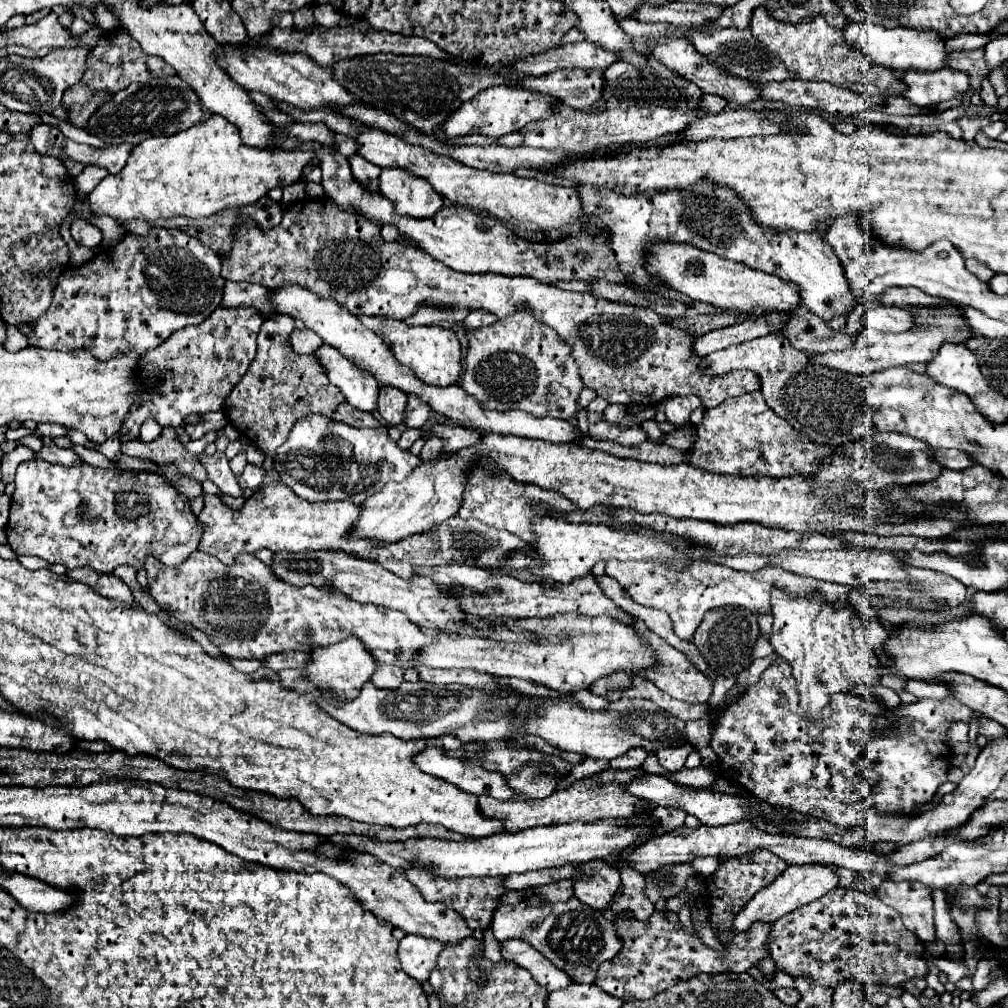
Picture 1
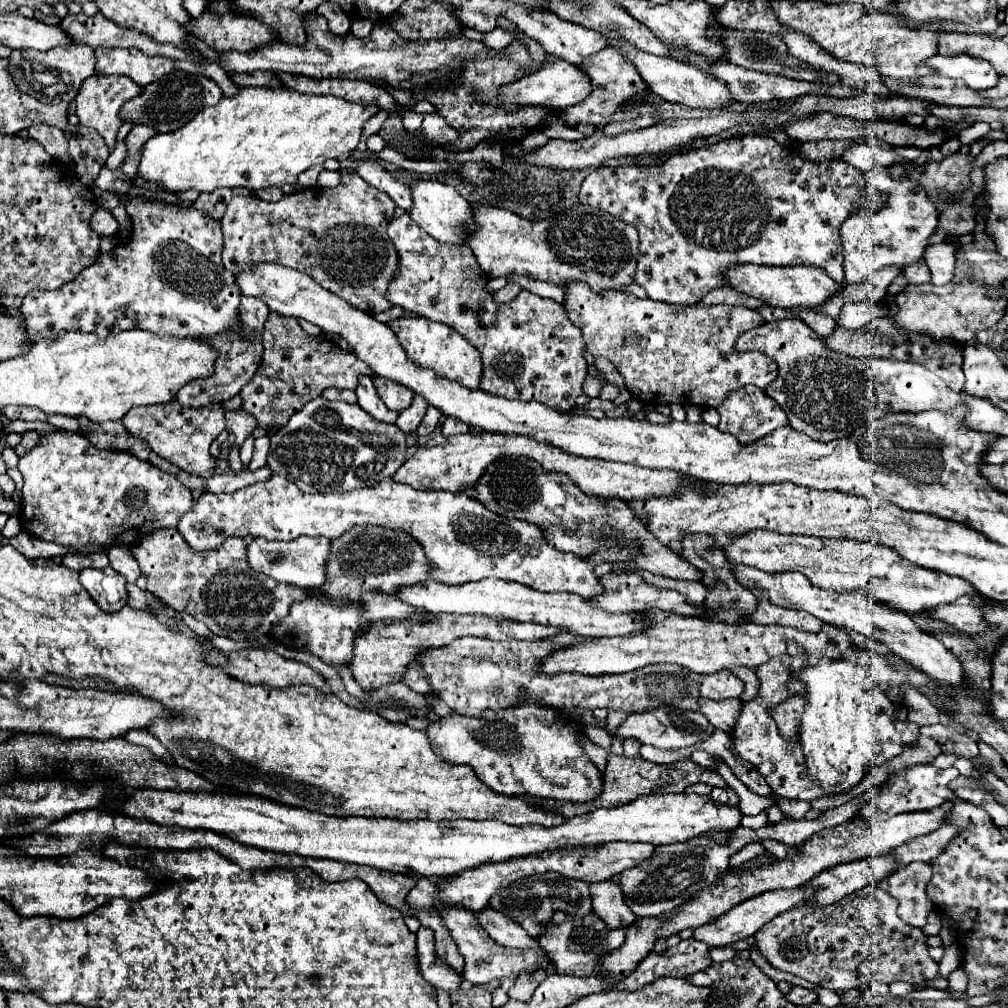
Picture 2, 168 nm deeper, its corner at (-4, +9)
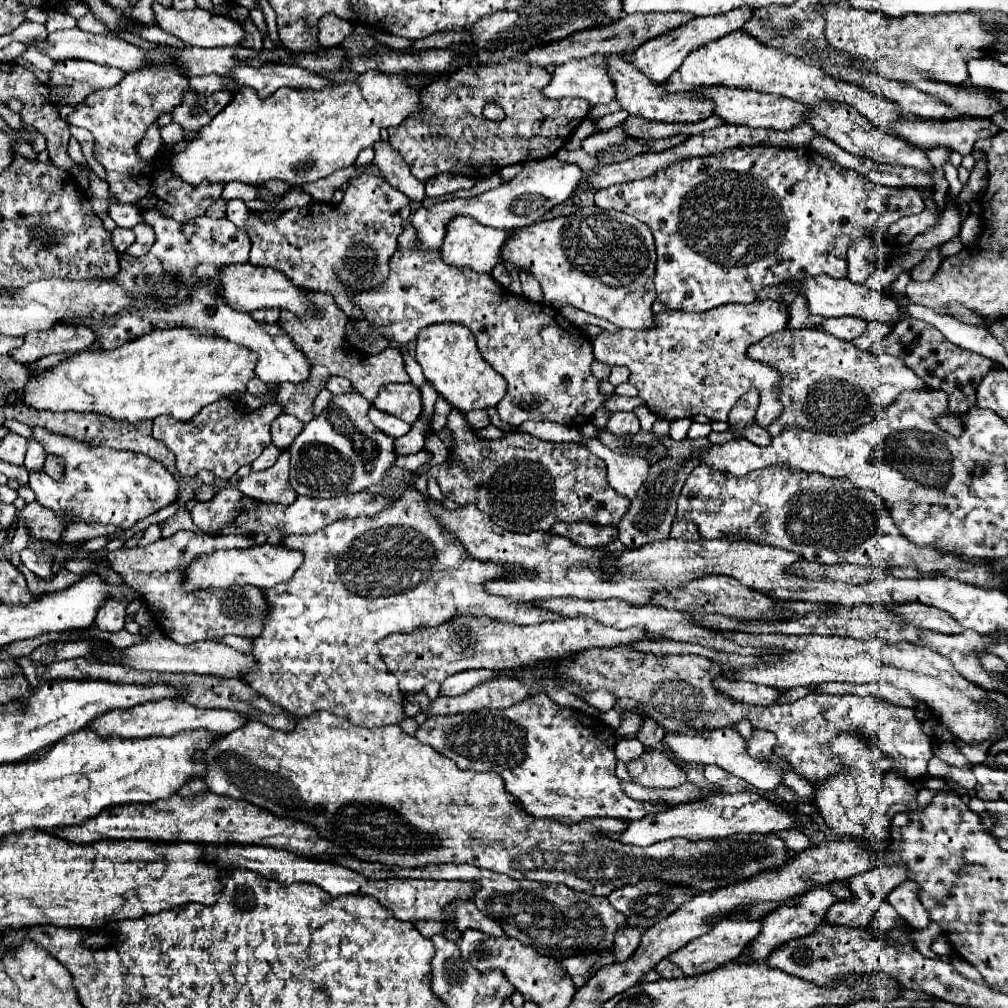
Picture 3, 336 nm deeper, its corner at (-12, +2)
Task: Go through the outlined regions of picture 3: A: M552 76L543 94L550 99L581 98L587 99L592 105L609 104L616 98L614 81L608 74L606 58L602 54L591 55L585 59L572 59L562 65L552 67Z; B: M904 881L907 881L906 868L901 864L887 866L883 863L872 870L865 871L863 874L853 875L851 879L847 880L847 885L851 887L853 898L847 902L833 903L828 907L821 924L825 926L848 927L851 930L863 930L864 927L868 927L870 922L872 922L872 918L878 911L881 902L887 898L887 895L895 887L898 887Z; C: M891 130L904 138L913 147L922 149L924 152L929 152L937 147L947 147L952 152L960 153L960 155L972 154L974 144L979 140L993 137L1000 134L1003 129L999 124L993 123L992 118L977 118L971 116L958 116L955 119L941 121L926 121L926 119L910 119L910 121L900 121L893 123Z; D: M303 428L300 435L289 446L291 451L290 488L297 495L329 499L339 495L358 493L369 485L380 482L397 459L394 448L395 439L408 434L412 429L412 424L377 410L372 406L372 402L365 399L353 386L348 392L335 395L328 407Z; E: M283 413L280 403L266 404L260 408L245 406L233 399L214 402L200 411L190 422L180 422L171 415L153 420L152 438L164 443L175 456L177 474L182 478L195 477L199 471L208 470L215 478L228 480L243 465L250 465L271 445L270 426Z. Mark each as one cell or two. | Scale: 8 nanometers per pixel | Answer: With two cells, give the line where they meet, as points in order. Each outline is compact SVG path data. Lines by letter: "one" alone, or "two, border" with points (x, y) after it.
A: one
B: one
C: one
D: two, border (372, 406), (368, 412), (369, 420), (377, 429), (394, 440)
E: one

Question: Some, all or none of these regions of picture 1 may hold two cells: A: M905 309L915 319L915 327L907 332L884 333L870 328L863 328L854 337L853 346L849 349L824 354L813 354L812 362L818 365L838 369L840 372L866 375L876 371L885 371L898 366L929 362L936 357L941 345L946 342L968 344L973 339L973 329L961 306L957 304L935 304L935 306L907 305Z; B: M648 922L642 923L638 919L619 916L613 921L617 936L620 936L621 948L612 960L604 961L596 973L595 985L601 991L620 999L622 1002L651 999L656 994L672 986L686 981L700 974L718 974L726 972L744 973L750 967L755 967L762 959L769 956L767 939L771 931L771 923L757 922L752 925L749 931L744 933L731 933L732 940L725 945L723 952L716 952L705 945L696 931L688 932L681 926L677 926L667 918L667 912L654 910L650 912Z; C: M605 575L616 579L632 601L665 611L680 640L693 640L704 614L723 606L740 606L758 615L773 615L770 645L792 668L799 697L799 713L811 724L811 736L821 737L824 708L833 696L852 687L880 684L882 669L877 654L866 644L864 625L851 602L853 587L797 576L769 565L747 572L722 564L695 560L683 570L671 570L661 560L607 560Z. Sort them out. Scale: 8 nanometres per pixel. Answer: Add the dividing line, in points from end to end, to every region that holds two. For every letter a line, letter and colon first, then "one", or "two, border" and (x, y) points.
A: one
B: one
C: two, border (854, 611), (834, 608), (817, 596), (791, 596), (778, 587), (770, 594), (771, 612)

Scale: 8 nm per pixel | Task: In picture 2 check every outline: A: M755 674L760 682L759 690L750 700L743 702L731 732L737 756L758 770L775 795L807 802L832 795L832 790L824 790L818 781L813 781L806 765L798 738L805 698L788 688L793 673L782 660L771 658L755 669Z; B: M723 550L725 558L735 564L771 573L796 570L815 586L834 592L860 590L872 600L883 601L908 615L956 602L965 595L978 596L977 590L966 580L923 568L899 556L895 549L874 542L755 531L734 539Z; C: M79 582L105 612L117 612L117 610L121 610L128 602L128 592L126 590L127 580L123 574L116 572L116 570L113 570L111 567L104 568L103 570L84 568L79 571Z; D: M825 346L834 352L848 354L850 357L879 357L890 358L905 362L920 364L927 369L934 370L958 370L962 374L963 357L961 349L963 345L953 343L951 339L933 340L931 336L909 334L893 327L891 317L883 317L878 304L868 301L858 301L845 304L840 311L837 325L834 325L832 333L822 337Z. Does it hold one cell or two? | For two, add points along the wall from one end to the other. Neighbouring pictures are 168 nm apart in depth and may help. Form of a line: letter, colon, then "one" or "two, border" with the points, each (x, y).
A: two, border (795, 694), (790, 699), (778, 703), (770, 714), (777, 728), (787, 738), (797, 738)
B: one
C: one
D: two, border (881, 315), (879, 318), (874, 318), (855, 330), (837, 325)

